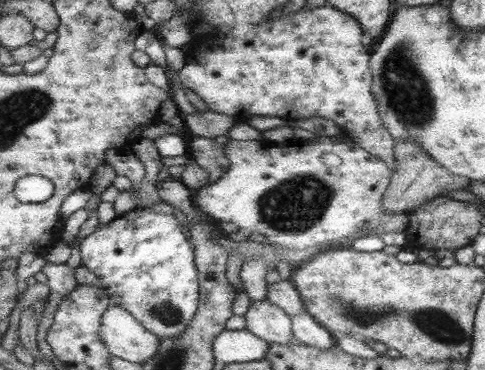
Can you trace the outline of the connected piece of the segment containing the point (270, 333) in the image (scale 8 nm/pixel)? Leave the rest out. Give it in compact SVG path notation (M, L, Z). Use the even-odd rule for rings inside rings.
M267 299L251 303L244 316L246 328L269 344L296 341L291 316Z

